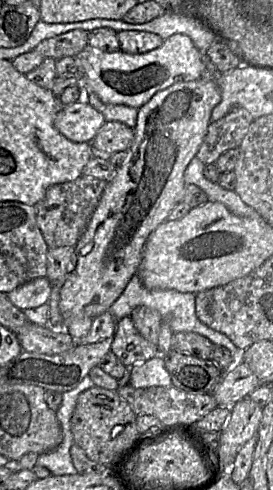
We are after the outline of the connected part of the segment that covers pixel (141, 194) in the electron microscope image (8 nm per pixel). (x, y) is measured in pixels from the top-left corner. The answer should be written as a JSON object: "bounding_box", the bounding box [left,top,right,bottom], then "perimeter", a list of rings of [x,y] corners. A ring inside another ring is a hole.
{"bounding_box":[59,79,221,322],"perimeter":[[[198,79],[189,82],[177,82],[170,87],[155,93],[152,98],[138,109],[137,122],[135,126],[135,137],[133,144],[128,149],[127,158],[124,163],[119,166],[112,177],[107,182],[107,185],[100,197],[99,203],[93,212],[91,219],[74,247],[76,255],[76,263],[74,269],[67,275],[65,282],[61,286],[59,310],[65,322],[71,317],[90,317],[92,319],[107,312],[111,305],[122,294],[130,279],[137,273],[138,267],[142,259],[142,253],[145,243],[150,234],[163,222],[166,221],[170,211],[177,203],[182,202],[185,190],[184,171],[193,157],[196,156],[204,138],[207,133],[209,124],[211,123],[211,113],[215,106],[221,101],[221,90],[215,80]]]}

